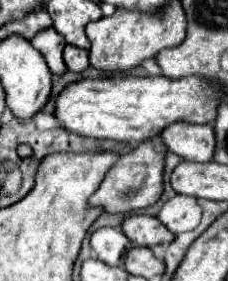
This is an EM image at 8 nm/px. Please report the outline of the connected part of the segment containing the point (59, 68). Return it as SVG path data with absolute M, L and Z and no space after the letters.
M47 27L43 31L39 31L33 39L31 45L45 57L51 73L65 73L65 63L63 63L63 47L65 47L65 39L61 33L57 33L53 27Z

